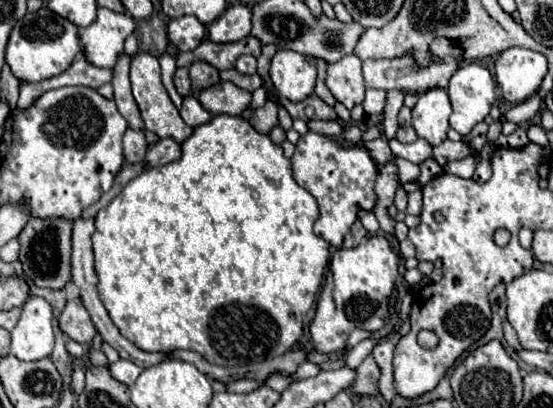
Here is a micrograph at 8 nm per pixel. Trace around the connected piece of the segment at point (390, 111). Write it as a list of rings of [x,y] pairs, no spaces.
[[[387,90],[387,104],[385,104],[385,110],[383,110],[383,116],[385,116],[385,136],[387,138],[393,138],[399,124],[397,124],[397,112],[399,108],[403,106],[403,92],[401,90]]]

